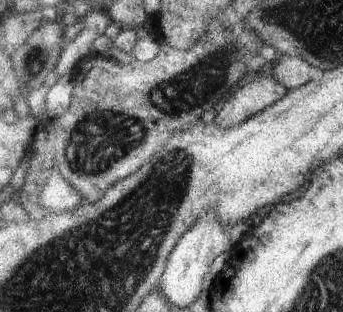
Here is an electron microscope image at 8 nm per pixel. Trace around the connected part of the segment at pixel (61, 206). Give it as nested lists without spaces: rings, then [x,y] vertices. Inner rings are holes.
[[[56,172],[52,179],[45,185],[41,205],[48,212],[61,214],[74,211],[84,201],[82,194]]]

